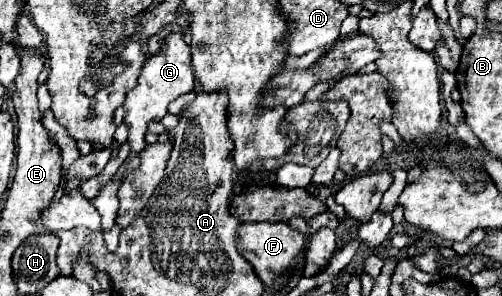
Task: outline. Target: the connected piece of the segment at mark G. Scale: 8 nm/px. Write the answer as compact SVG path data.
M170 32L164 38L164 48L160 48L158 54L150 56L144 62L144 70L142 70L142 74L138 78L138 86L126 94L126 102L124 102L126 116L124 116L124 122L130 126L130 130L128 130L128 142L132 146L126 174L132 168L138 166L138 152L146 146L144 134L146 134L148 122L150 120L160 120L168 112L168 104L172 100L176 100L180 94L190 92L192 88L194 88L194 78L192 78L192 66L190 66L190 48L186 46L182 34Z

